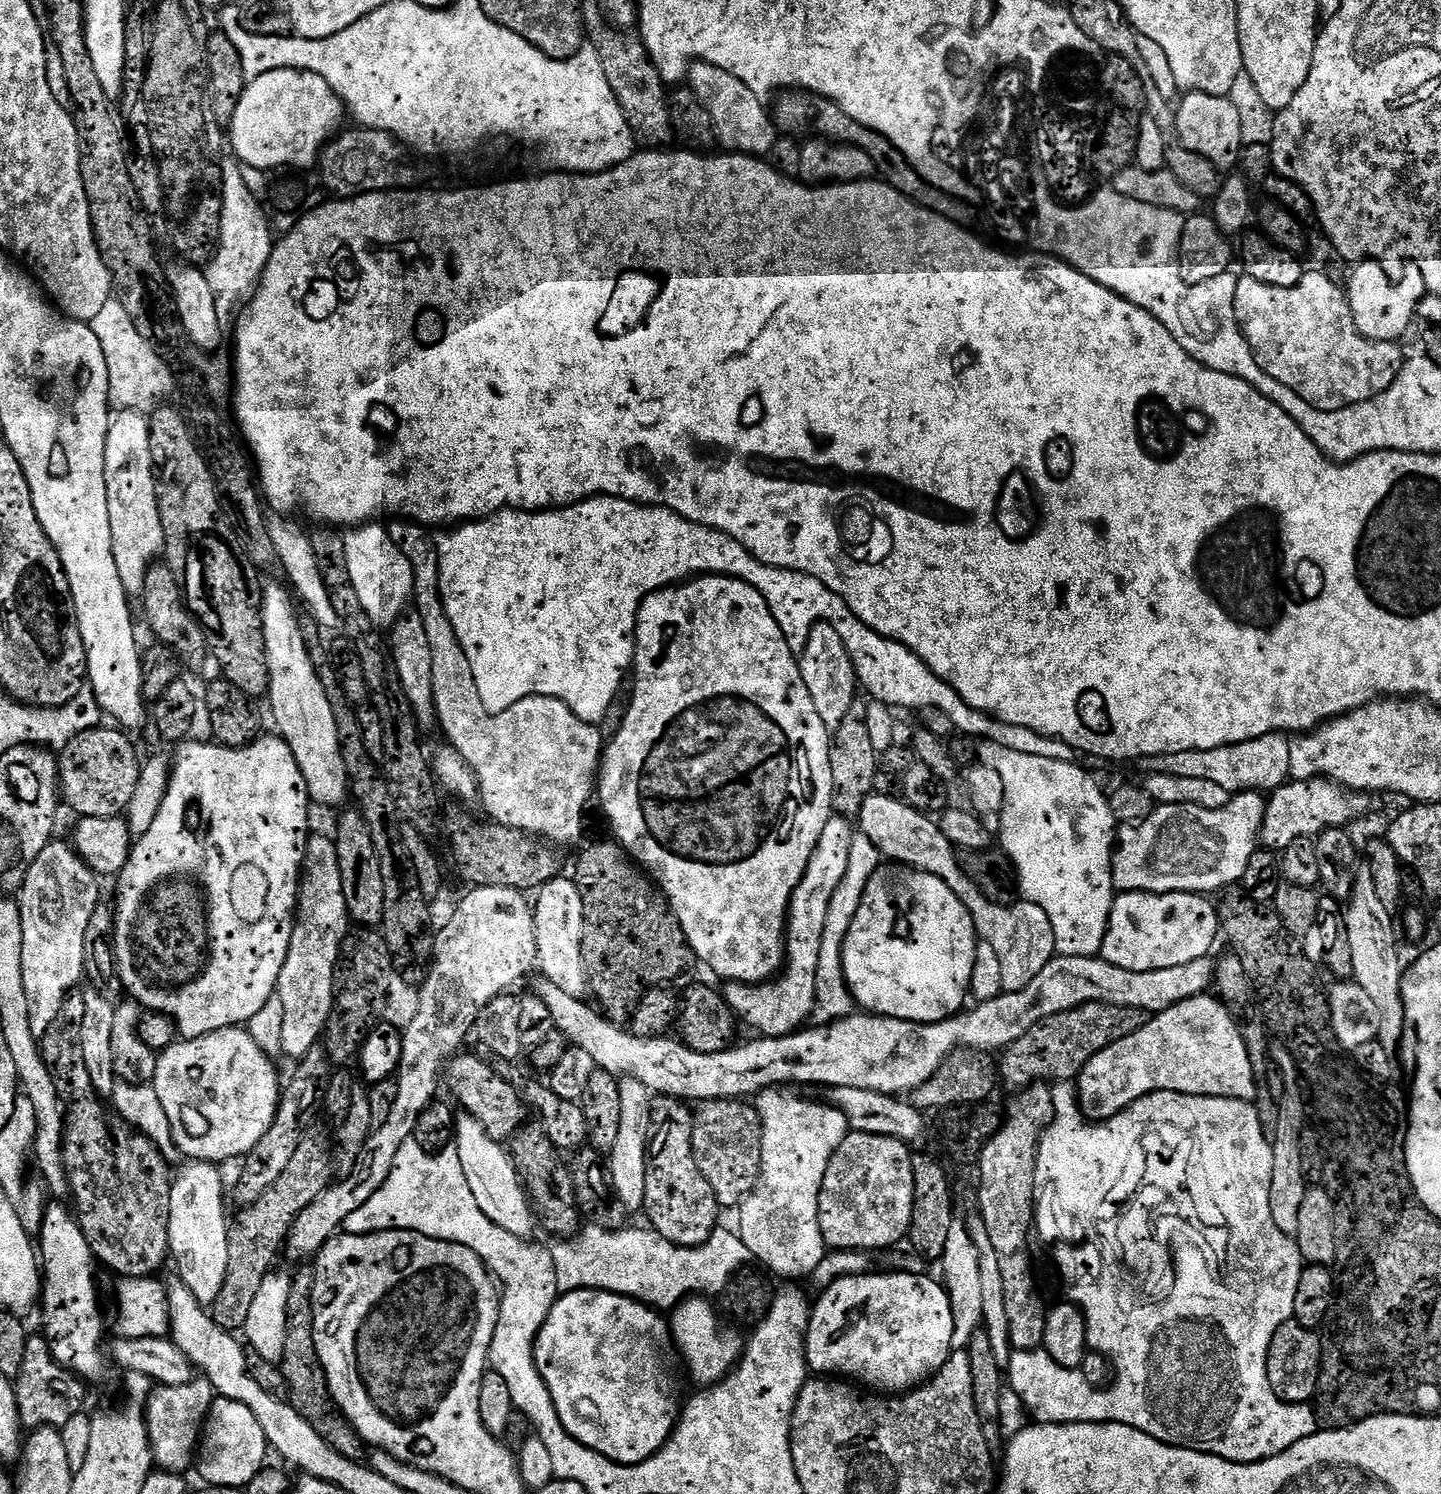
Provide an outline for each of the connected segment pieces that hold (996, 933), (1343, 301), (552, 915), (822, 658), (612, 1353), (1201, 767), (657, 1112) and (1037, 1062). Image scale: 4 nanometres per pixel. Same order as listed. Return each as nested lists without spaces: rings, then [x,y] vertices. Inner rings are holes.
[[[1027,902],[1017,903],[1007,909],[1008,916],[1013,920],[1009,928],[1003,928],[1000,920],[990,913],[984,912],[978,916],[978,924],[981,929],[988,928],[988,940],[992,943],[992,952],[996,955],[996,964],[1000,967],[1000,983],[991,982],[990,975],[984,973],[984,966],[978,964],[972,972],[970,985],[973,997],[983,1002],[992,1000],[1001,995],[1001,992],[1017,992],[1022,990],[1030,981],[1041,972],[1044,965],[1051,962],[1057,955],[1054,930],[1050,926],[1050,918],[1036,904]]]
[[[1305,271],[1302,282],[1293,288],[1279,288],[1278,286],[1268,286],[1266,282],[1258,282],[1258,278],[1250,278],[1247,274],[1241,275],[1241,280],[1236,284],[1236,297],[1233,298],[1232,304],[1234,310],[1230,310],[1226,314],[1226,319],[1222,322],[1222,328],[1213,327],[1211,331],[1197,331],[1195,329],[1185,329],[1182,336],[1176,340],[1181,349],[1189,356],[1189,359],[1197,364],[1202,364],[1205,368],[1209,368],[1215,372],[1228,371],[1232,376],[1238,377],[1251,384],[1258,383],[1260,378],[1260,368],[1272,380],[1277,380],[1284,388],[1289,388],[1292,392],[1297,392],[1306,403],[1309,409],[1315,410],[1320,414],[1333,414],[1332,412],[1343,413],[1350,406],[1354,406],[1358,402],[1366,402],[1370,398],[1374,398],[1378,394],[1382,394],[1394,382],[1394,378],[1398,378],[1398,374],[1402,370],[1406,359],[1406,353],[1400,349],[1399,343],[1390,341],[1372,341],[1367,340],[1362,333],[1359,332],[1358,326],[1351,314],[1351,306],[1348,304],[1348,298],[1343,287],[1340,288],[1328,276],[1323,276],[1320,272]]]
[[[557,878],[539,889],[536,900],[536,960],[543,979],[557,987],[568,996],[583,997],[586,992],[583,968],[576,963],[576,956],[582,951],[580,938],[580,918],[577,916],[578,904],[569,878]]]
[[[821,622],[813,626],[812,633],[808,635],[808,645],[804,647],[798,663],[806,690],[814,702],[814,710],[818,710],[818,718],[822,718],[829,730],[840,728],[852,704],[858,700],[858,681],[852,655],[846,650],[835,624]]]
[[[581,1290],[563,1293],[549,1312],[535,1341],[536,1367],[541,1378],[549,1388],[552,1401],[556,1407],[562,1426],[579,1444],[584,1444],[600,1456],[613,1460],[615,1464],[640,1464],[644,1460],[655,1457],[663,1445],[672,1438],[676,1422],[680,1419],[682,1399],[680,1400],[680,1368],[676,1365],[676,1356],[672,1353],[672,1340],[668,1337],[668,1328],[656,1308],[633,1300],[630,1296],[620,1296],[617,1292],[597,1292]]]
[[[1271,732],[1262,738],[1247,740],[1241,744],[1227,744],[1214,750],[1186,750],[1182,754],[1169,756],[1149,756],[1139,761],[1141,773],[1174,774],[1178,778],[1206,778],[1206,782],[1215,782],[1222,790],[1233,794],[1258,792],[1271,794],[1283,784],[1289,783],[1290,740],[1287,735]]]
[[[659,1097],[655,1101],[649,1135],[656,1138],[660,1132],[664,1133],[665,1144],[664,1148],[660,1144],[651,1145],[650,1156],[654,1166],[648,1170],[644,1200],[644,1208],[654,1231],[672,1243],[688,1248],[706,1243],[718,1227],[716,1194],[696,1165],[696,1153],[689,1148],[692,1144],[693,1123],[692,1110],[687,1103],[675,1097]]]
[[[1084,1004],[1062,1014],[1054,1014],[1034,1026],[1010,1047],[1003,1049],[998,1060],[998,1076],[1012,1090],[1024,1090],[1035,1080],[1047,1076],[1079,1077],[1080,1071],[1106,1046],[1134,1034],[1146,1022],[1146,1014],[1137,1008],[1123,1008],[1113,1004]]]

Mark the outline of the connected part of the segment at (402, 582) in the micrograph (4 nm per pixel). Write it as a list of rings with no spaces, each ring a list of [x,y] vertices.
[[[369,522],[353,527],[342,537],[349,582],[362,610],[369,615],[377,630],[393,629],[405,615],[404,607],[414,600],[416,575],[412,572],[412,563],[406,558],[403,548],[399,548],[390,538],[383,523]]]

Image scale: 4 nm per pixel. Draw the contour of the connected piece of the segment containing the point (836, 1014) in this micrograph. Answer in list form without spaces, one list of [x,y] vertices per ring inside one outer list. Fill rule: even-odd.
[[[863,834],[852,837],[850,846],[850,866],[846,870],[846,878],[838,882],[838,890],[834,890],[834,898],[830,898],[830,910],[826,910],[826,926],[821,940],[821,954],[819,956],[816,984],[816,1008],[812,1012],[811,1023],[816,1026],[835,1024],[838,1020],[846,1020],[854,1012],[852,993],[848,991],[848,981],[844,979],[844,935],[850,930],[854,922],[854,914],[858,914],[858,906],[864,897],[866,886],[870,878],[881,867],[880,851]]]

